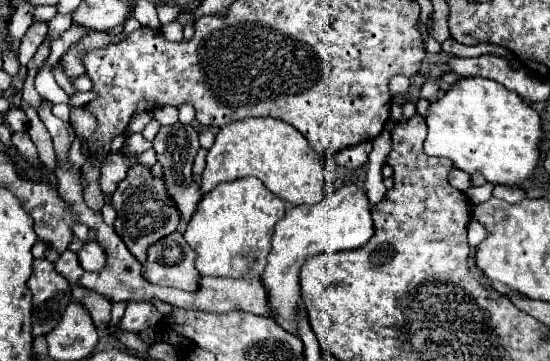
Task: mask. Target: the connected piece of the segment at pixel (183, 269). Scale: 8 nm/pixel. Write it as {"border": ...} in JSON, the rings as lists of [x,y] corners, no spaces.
{"border":[[[174,231],[166,239],[148,247],[144,279],[162,287],[196,291],[200,275],[194,263],[196,251],[184,241],[182,231]]]}

